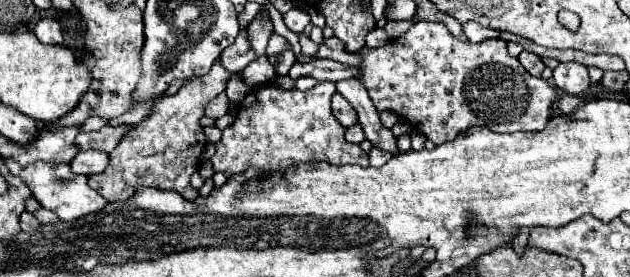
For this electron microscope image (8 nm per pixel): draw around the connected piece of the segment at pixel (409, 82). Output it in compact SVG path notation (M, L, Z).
M415 21L405 35L389 39L377 49L363 47L355 51L355 55L361 57L361 63L357 65L357 79L367 85L369 97L373 99L377 111L395 111L435 145L451 141L459 133L467 133L473 127L487 127L497 133L541 131L555 111L557 89L543 77L531 77L523 71L519 59L507 53L507 41L503 39L487 39L481 43L459 41L447 31L445 23Z

